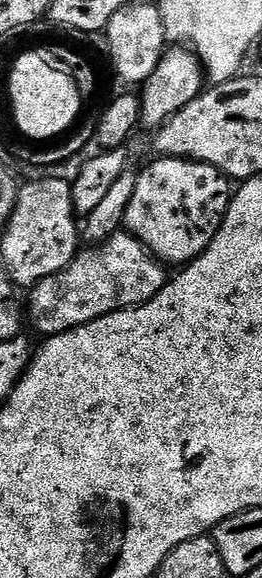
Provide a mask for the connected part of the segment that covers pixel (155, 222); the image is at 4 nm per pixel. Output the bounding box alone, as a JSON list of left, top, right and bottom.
[124,156,235,268]

